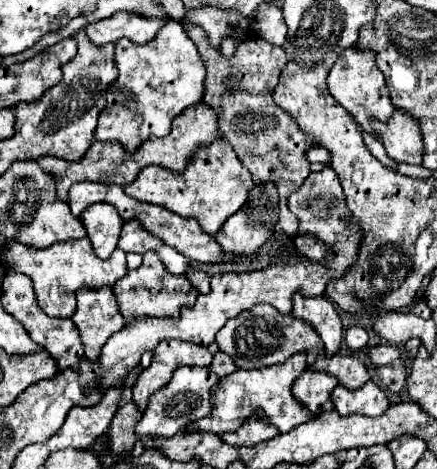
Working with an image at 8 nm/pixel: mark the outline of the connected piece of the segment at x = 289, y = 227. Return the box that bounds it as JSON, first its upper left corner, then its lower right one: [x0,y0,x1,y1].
[187,31,313,237]

